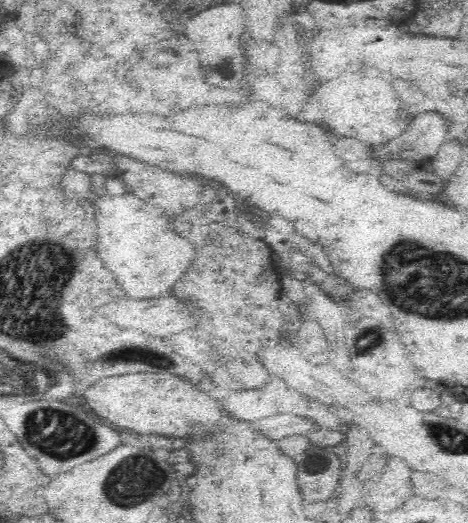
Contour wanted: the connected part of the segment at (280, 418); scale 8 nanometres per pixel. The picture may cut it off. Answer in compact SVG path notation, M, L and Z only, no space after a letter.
M293 412L265 416L257 421L255 430L271 440L279 440L289 435L298 434L313 437L311 420L297 416Z

